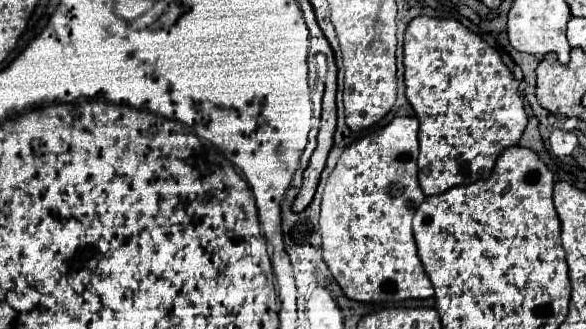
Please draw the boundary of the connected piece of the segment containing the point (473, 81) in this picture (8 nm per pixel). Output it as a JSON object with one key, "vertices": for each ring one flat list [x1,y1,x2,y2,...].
{"vertices":[[418,16,408,24,404,34,404,68,406,98,420,120,418,184,422,192,426,196,436,196,454,186,488,178,496,158,504,148,518,144,528,122,524,102,518,96,518,82,500,54,458,20]]}

